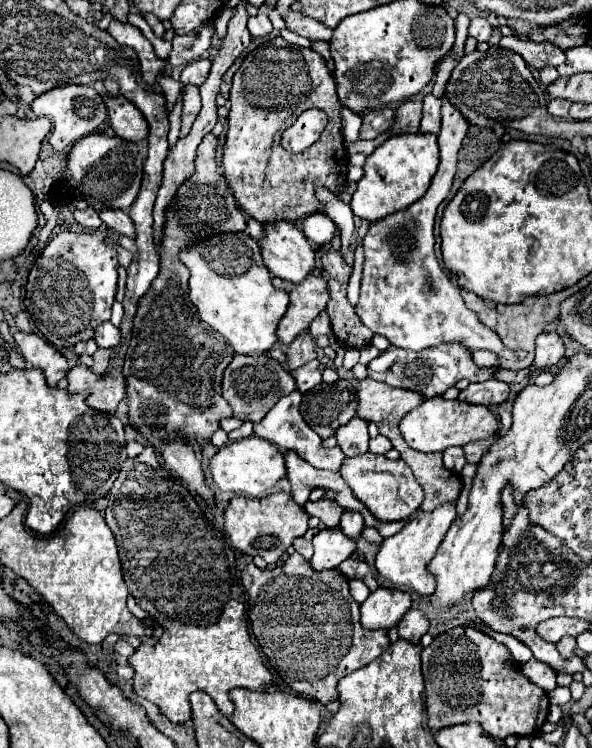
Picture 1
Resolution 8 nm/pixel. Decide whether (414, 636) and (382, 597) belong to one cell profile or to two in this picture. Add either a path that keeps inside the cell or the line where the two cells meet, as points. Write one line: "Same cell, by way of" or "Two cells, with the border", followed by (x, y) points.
Two cells, with the border (397, 625), (399, 623), (399, 620), (401, 620), (401, 618), (403, 618), (403, 616), (405, 616), (405, 614), (412, 607)

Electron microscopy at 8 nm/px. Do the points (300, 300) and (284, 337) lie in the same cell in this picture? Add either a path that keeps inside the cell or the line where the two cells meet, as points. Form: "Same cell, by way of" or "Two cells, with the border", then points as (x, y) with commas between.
Same cell, by way of (296, 319)

